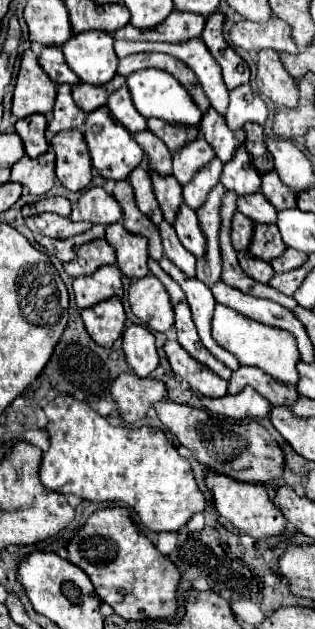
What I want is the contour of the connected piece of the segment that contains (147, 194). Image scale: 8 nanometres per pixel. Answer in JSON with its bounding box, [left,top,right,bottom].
[128,166,164,226]

